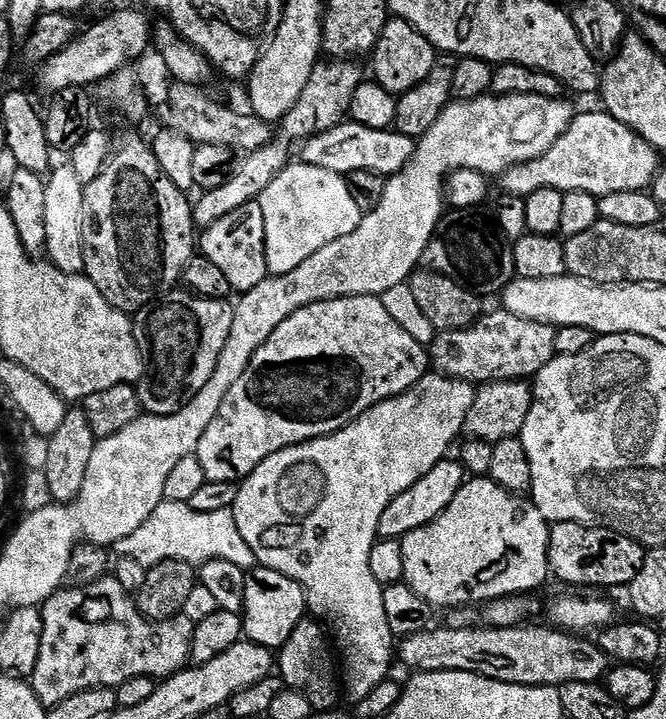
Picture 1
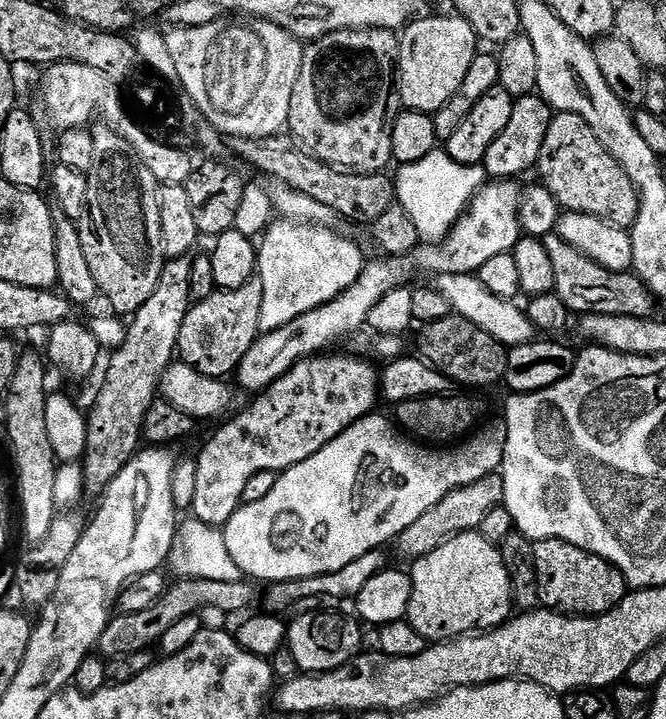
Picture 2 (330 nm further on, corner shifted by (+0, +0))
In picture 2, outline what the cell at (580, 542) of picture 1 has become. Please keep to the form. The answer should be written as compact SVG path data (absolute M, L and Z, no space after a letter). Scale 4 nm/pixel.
M561 540L533 543L538 598L545 609L569 616L600 616L618 606L630 589L624 575L610 562Z

